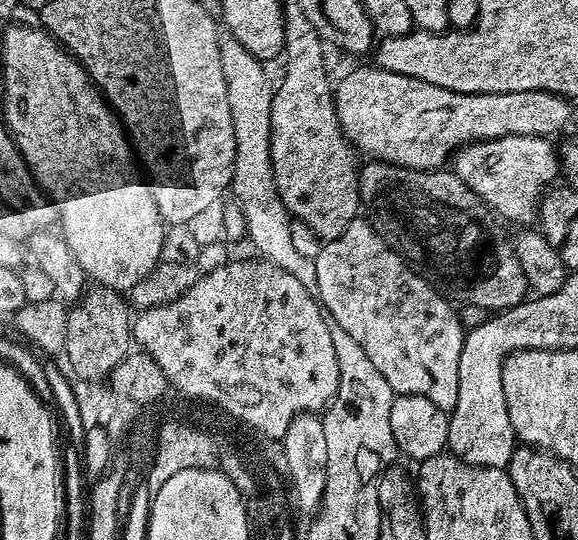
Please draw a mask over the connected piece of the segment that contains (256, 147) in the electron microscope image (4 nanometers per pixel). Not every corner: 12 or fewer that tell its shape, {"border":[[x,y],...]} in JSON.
{"border":[[231,36],[222,72],[234,120],[230,194],[257,255],[319,299],[316,259],[270,164],[274,82]]}

